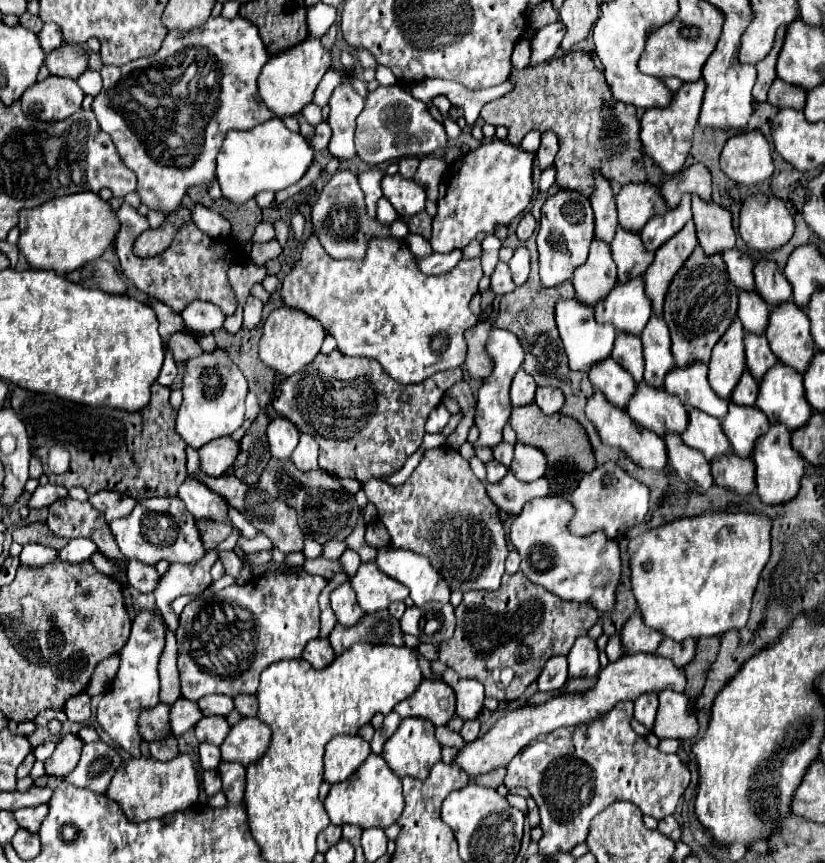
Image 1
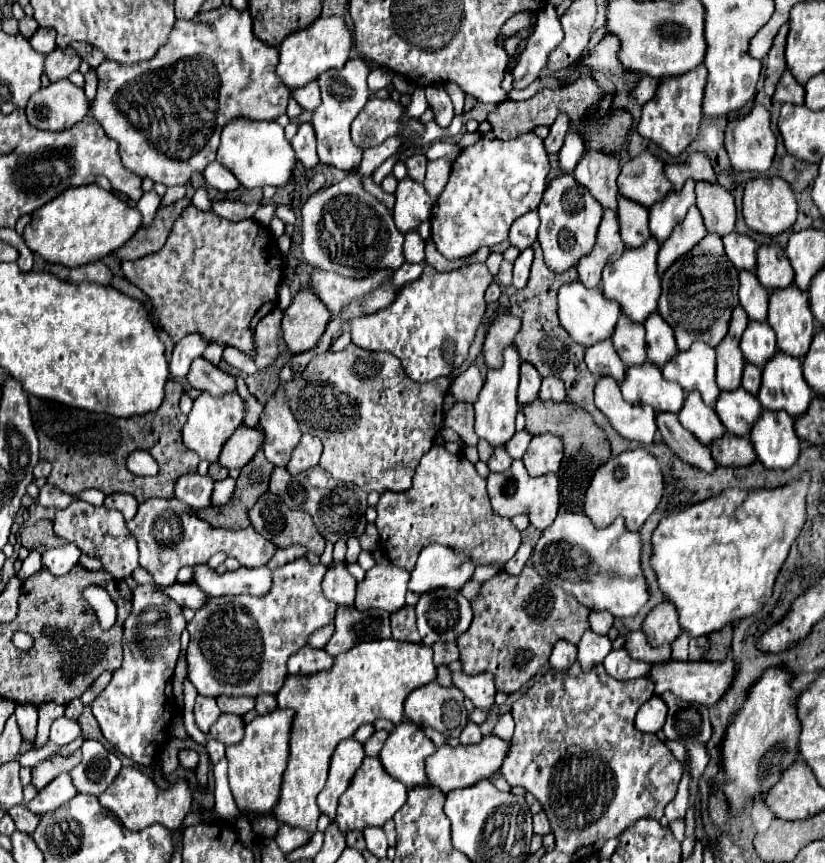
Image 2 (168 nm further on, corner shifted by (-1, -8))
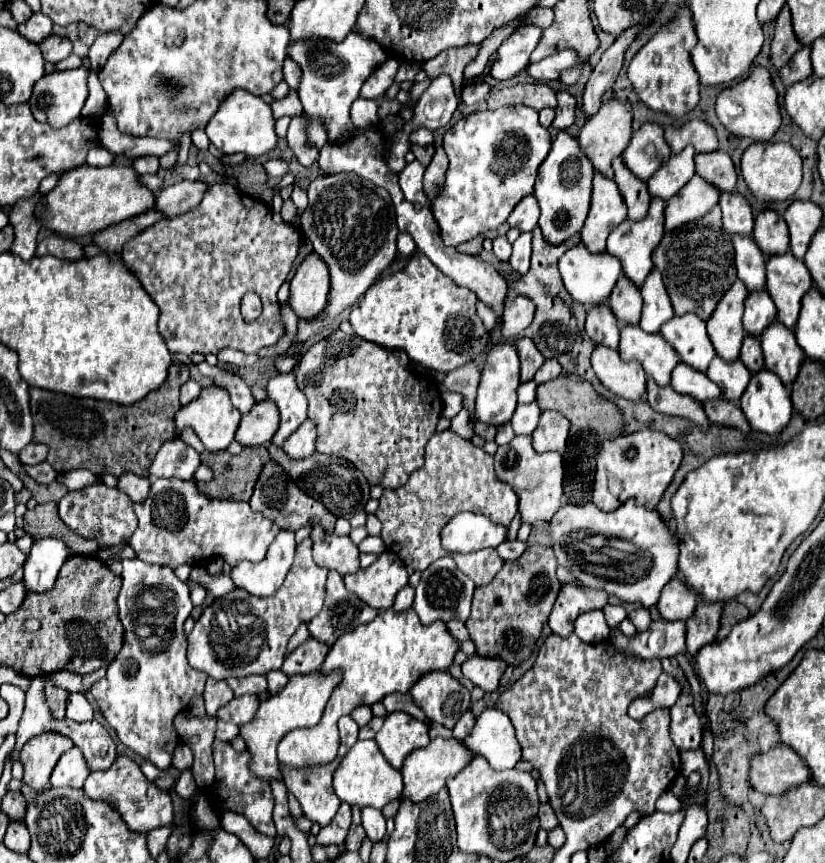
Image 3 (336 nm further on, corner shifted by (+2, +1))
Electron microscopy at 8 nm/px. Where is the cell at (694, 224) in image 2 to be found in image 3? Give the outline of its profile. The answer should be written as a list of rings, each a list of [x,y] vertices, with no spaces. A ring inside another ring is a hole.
[[[697,173],[689,179],[689,185],[673,197],[673,201],[667,201],[665,207],[665,229],[677,229],[689,221],[701,219],[705,213],[709,213],[717,205],[719,193],[713,189],[713,185],[707,185],[703,177],[697,177]]]

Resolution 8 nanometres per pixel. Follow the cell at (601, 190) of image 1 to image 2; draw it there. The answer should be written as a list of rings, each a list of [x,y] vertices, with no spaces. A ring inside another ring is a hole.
[[[602,152],[584,154],[574,170],[576,182],[588,188],[588,192],[600,202],[604,210],[616,210],[618,174],[620,174],[618,158],[610,154],[602,154]]]

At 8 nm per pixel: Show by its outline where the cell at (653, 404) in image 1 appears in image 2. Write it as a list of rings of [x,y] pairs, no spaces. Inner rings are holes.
[[[650,362],[626,370],[626,378],[620,388],[624,400],[630,404],[652,406],[656,412],[680,414],[684,406],[684,392],[680,386],[666,382],[662,372]]]

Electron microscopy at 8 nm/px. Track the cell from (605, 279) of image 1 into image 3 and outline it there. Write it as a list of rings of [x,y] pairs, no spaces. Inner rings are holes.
[[[595,169],[593,193],[591,193],[591,211],[587,215],[585,227],[581,231],[581,241],[591,253],[601,253],[609,233],[627,219],[625,201],[613,179],[601,177]]]

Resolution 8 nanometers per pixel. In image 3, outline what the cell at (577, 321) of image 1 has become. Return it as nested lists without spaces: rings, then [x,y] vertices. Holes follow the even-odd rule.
[[[577,245],[575,249],[569,249],[561,255],[559,259],[559,271],[563,277],[563,283],[569,291],[569,295],[577,301],[583,303],[587,307],[591,305],[599,305],[605,303],[611,295],[611,289],[615,287],[619,275],[621,275],[621,263],[617,261],[617,257],[609,257],[609,253],[601,251],[601,253],[589,253],[589,249],[585,249],[585,245]]]

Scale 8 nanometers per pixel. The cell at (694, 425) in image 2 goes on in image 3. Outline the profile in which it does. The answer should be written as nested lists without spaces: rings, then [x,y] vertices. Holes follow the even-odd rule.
[[[679,363],[677,369],[673,369],[671,387],[683,395],[695,397],[701,403],[705,403],[707,399],[717,399],[721,395],[717,383],[709,381],[705,373],[697,373],[697,369],[689,369],[689,365],[685,363]]]

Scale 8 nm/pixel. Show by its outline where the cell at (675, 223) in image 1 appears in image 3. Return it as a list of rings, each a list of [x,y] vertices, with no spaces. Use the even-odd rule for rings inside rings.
[[[685,147],[681,153],[673,153],[669,161],[647,181],[649,193],[669,201],[693,175],[695,175],[695,149]]]

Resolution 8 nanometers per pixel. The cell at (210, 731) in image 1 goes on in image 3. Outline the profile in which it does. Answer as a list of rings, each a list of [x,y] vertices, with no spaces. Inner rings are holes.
[[[249,693],[249,695],[243,695],[243,697],[235,697],[233,701],[229,701],[227,705],[223,705],[217,711],[217,717],[221,721],[231,721],[231,723],[243,725],[243,723],[251,721],[251,717],[255,717],[257,705],[261,705],[261,699],[259,699],[257,693]]]

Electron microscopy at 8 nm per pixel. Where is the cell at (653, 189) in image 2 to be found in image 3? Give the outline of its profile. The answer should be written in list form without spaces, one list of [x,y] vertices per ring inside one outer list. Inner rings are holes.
[[[643,123],[623,151],[623,161],[639,179],[647,181],[669,155],[671,149],[663,137],[663,127],[657,123]]]

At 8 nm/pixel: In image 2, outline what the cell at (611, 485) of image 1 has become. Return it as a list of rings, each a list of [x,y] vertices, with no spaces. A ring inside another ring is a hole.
[[[636,448],[632,452],[622,452],[616,458],[610,458],[604,466],[600,466],[584,496],[584,514],[592,520],[596,528],[608,526],[614,518],[622,516],[624,526],[628,530],[640,530],[640,526],[648,520],[648,516],[656,510],[664,492],[664,478],[656,458],[644,448]]]

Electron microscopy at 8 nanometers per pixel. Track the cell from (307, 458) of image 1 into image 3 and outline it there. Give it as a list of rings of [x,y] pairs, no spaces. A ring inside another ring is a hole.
[[[307,419],[295,433],[289,435],[289,439],[283,443],[283,449],[289,457],[293,459],[303,459],[315,453],[315,423],[311,419]]]

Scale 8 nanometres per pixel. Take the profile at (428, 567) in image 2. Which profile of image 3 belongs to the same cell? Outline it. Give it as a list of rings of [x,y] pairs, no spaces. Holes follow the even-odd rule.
[[[459,513],[441,531],[443,547],[455,553],[473,553],[507,541],[509,527],[493,525],[481,513]]]

